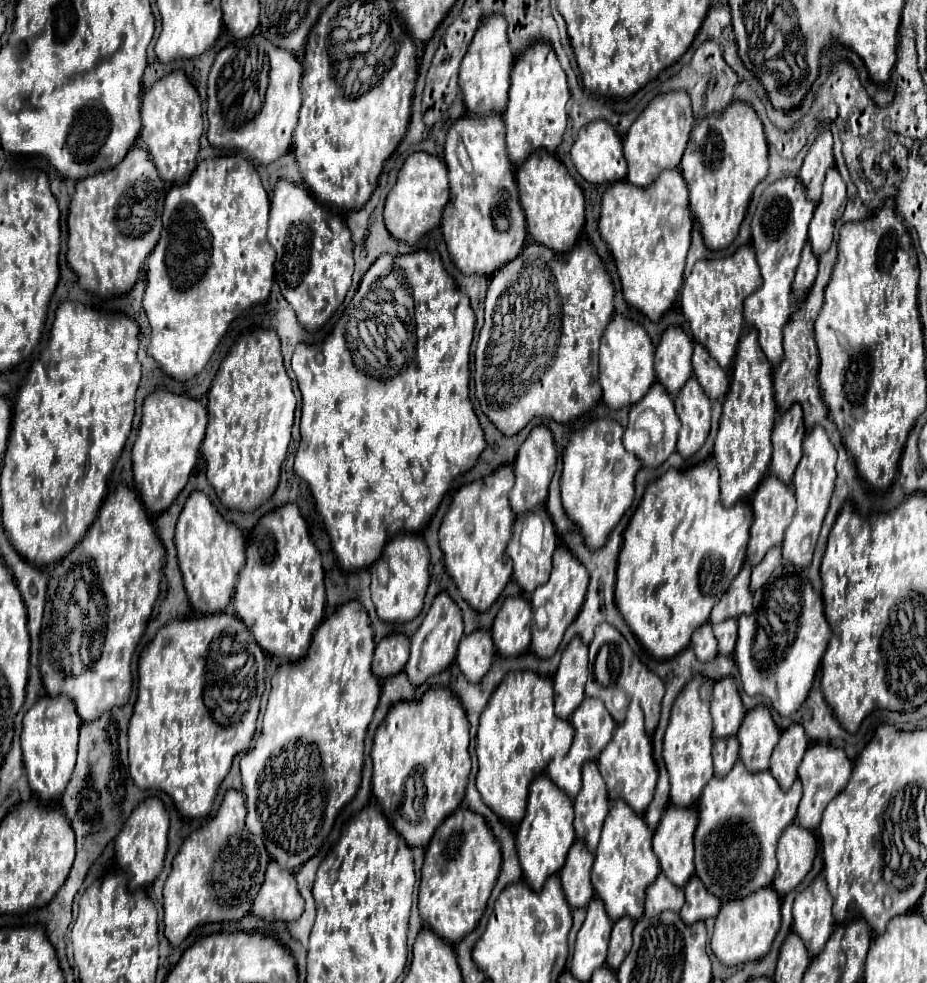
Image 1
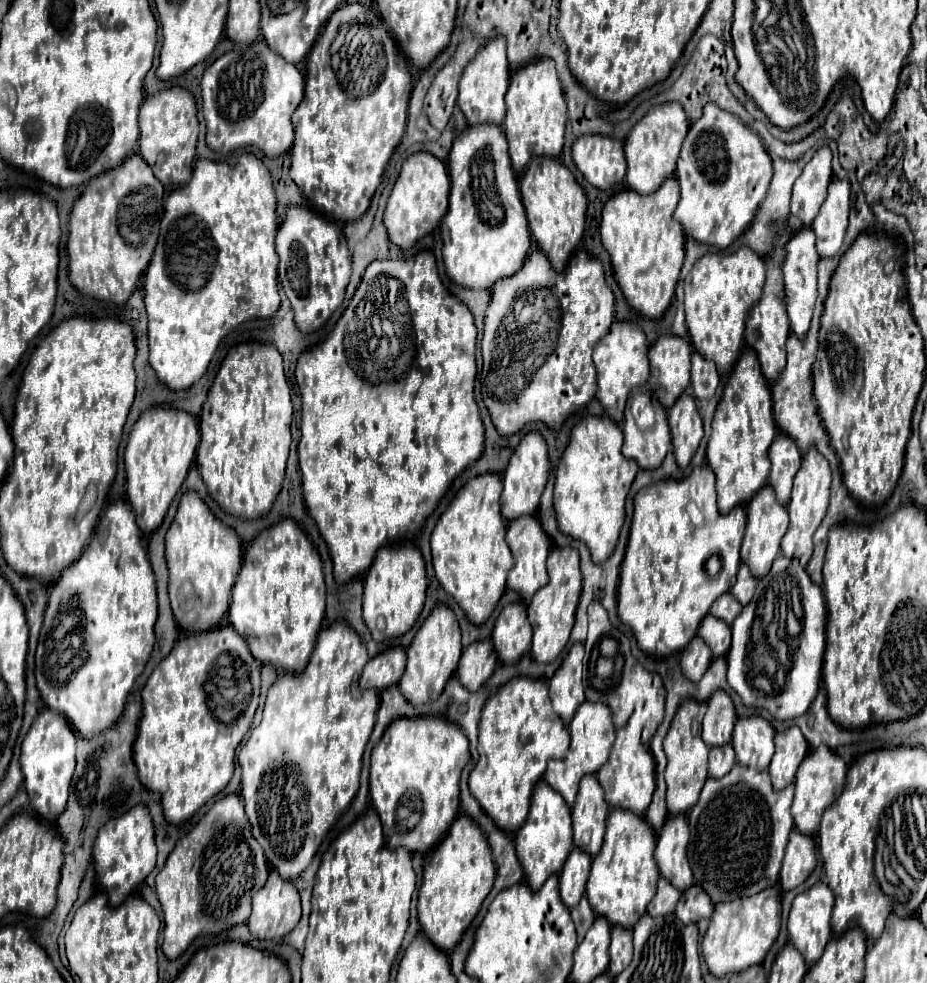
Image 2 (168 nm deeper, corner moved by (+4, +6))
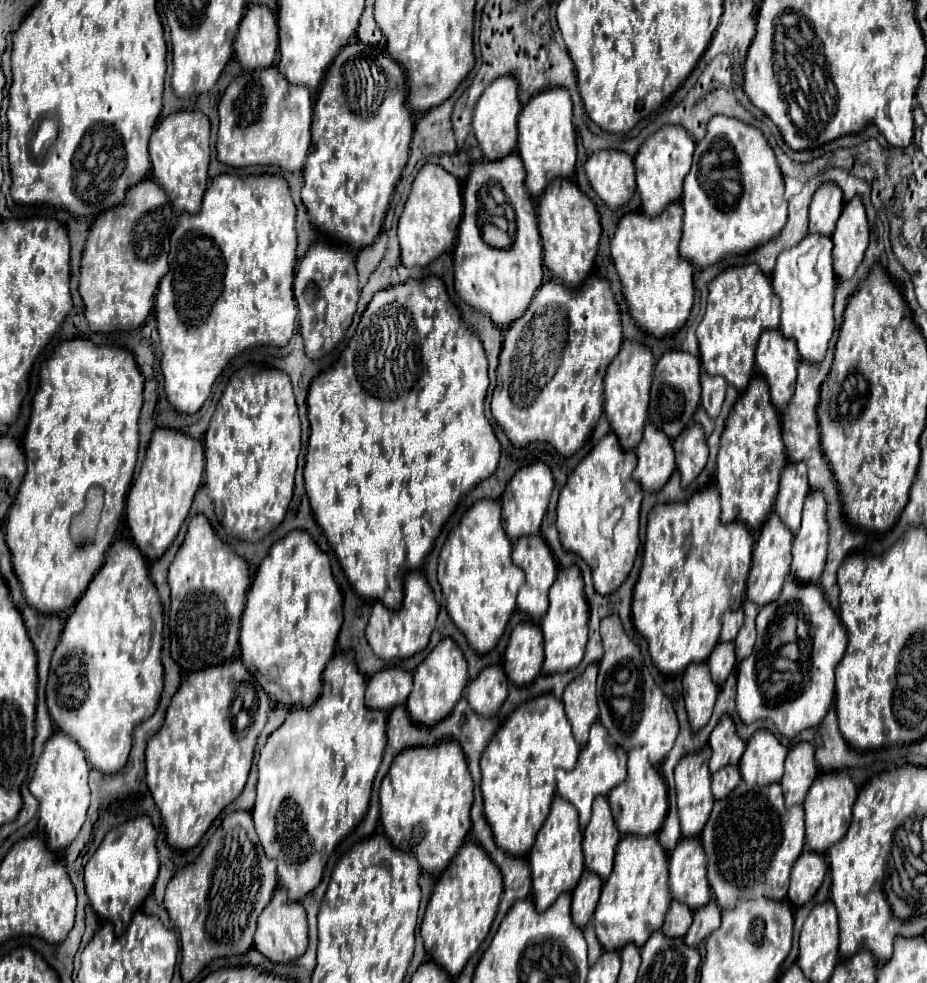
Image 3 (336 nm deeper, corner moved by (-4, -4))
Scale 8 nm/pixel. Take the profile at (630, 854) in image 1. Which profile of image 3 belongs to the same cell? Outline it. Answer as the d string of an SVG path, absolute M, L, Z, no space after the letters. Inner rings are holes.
M634 835L622 837L616 849L614 871L610 879L604 883L592 919L602 949L620 951L628 943L642 947L648 941L648 937L662 927L668 907L670 907L668 855L658 843L658 837L654 835L646 839L638 839Z

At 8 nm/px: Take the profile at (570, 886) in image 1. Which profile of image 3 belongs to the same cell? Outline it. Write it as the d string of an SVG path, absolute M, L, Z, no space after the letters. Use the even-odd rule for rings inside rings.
M584 871L572 893L572 921L580 929L592 919L596 903L600 899L602 879L592 871Z

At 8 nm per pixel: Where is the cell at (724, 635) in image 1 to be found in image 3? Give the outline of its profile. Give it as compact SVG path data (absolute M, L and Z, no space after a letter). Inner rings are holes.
M720 643L718 649L712 651L710 659L708 659L708 667L710 667L710 675L712 681L722 687L724 681L728 679L730 673L734 673L736 669L736 655L734 655L734 643Z

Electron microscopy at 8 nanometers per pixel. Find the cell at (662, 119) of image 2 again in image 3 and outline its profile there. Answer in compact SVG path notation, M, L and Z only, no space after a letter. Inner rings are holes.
M666 125L642 143L638 155L634 157L634 163L636 163L636 183L638 183L638 193L642 197L644 215L656 217L666 205L680 201L682 181L692 165L694 145L696 143L690 141L686 131L682 131L682 127L678 125Z

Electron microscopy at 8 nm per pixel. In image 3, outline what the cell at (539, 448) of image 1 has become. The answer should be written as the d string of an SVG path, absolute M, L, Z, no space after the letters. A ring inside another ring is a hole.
M534 461L532 465L522 467L520 471L514 473L514 477L510 479L510 483L508 483L508 487L506 487L506 491L502 493L502 499L500 499L504 531L510 539L520 539L524 535L538 535L540 533L542 517L546 513L552 487L554 487L552 471L542 461Z

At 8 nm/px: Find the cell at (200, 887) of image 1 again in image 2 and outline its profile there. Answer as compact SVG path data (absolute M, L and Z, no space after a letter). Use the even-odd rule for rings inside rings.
M226 795L218 799L208 815L200 819L200 823L190 831L188 837L182 837L172 853L166 859L164 869L156 875L156 893L164 913L164 941L162 951L168 959L176 959L182 955L188 945L202 933L220 933L232 925L246 923L250 917L250 899L252 893L262 889L266 883L270 865L264 857L262 845L252 839L250 823L244 815L244 807L238 795Z

